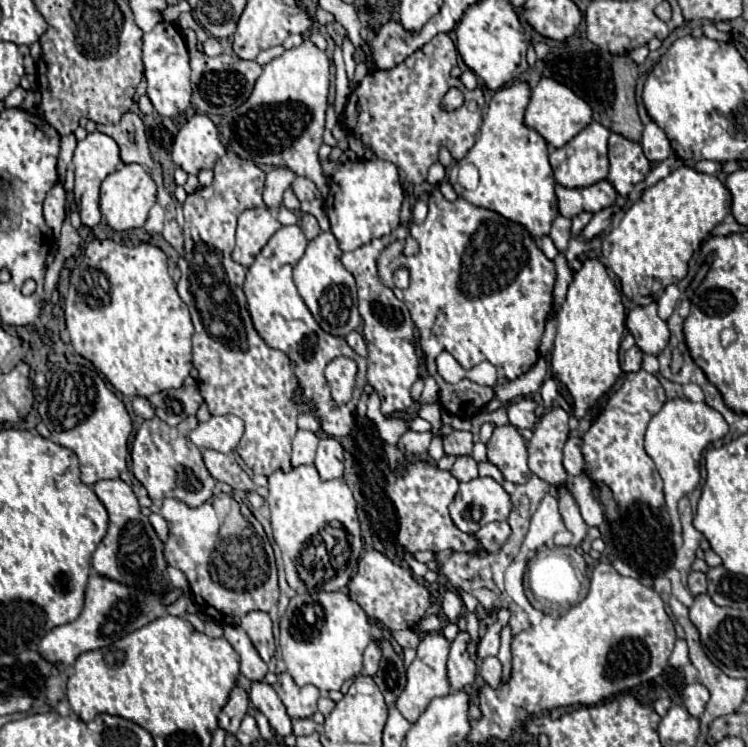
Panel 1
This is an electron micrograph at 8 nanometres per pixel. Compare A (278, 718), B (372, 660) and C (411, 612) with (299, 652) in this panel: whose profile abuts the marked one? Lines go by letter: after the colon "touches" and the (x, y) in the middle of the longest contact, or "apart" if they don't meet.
A: apart
B: touches (362, 657)
C: touches (356, 602)

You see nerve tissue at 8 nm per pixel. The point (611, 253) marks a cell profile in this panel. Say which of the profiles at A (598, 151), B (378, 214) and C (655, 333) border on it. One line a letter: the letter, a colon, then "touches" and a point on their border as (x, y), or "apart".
A: apart
B: apart
C: touches (647, 304)

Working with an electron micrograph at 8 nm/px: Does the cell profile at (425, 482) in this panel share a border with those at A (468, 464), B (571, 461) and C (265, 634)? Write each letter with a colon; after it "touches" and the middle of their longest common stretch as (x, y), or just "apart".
A: touches (454, 476)
B: apart
C: apart

